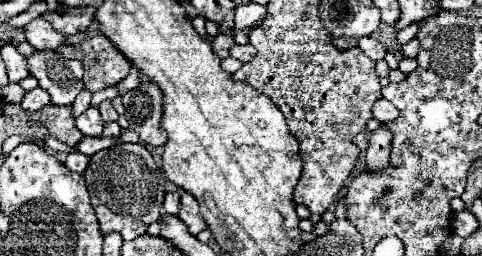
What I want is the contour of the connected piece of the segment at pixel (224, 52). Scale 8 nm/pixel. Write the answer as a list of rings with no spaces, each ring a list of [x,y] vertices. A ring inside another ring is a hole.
[[[218,34],[211,42],[213,51],[216,51],[216,55],[221,59],[229,57],[230,48],[234,44],[233,38],[226,34]]]

